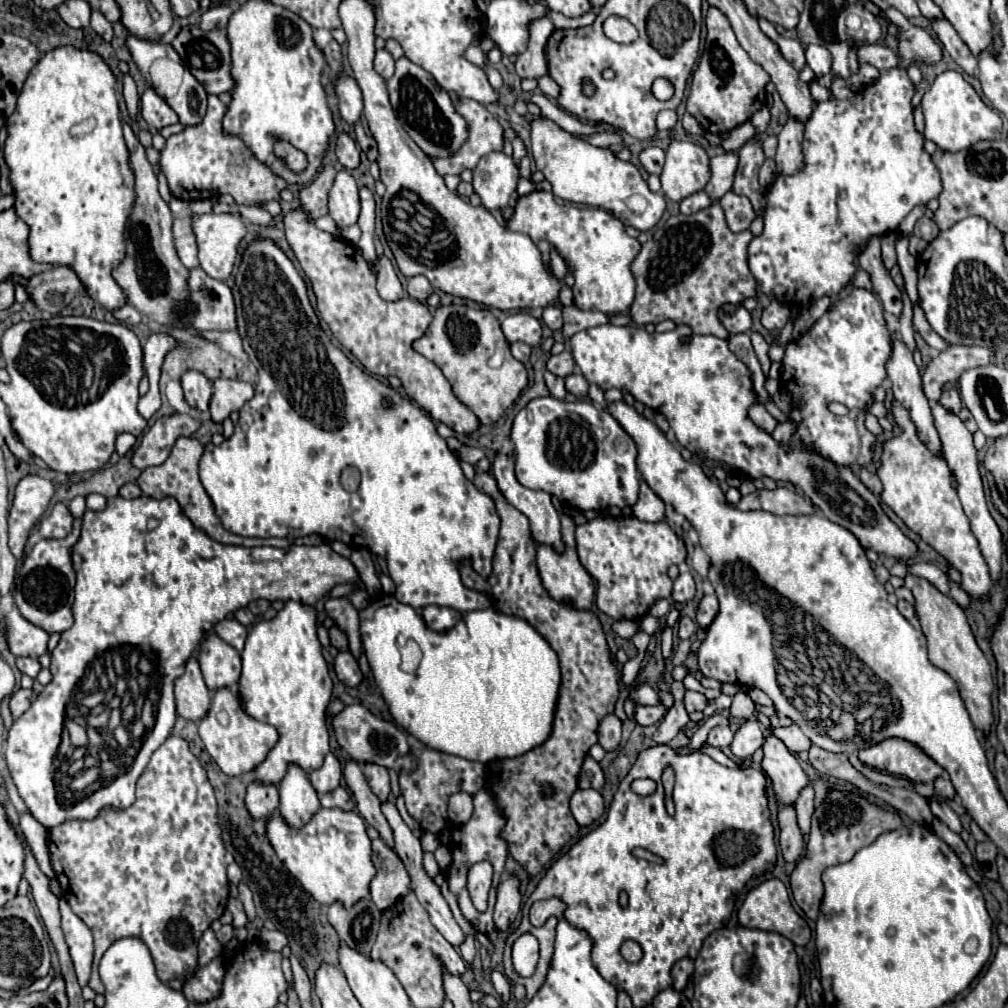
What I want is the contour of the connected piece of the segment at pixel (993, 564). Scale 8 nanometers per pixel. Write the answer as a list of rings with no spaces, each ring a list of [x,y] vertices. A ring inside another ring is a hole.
[[[939,403],[933,405],[933,417],[935,417],[935,427],[939,431],[939,437],[943,441],[943,453],[945,453],[945,461],[949,465],[949,469],[953,471],[953,475],[957,477],[957,493],[959,493],[959,501],[963,505],[965,515],[969,517],[971,523],[971,531],[979,541],[981,553],[989,565],[989,573],[993,581],[1001,579],[1001,565],[1003,565],[1003,557],[1005,557],[1005,545],[1003,545],[1003,537],[1001,531],[997,527],[997,523],[993,521],[989,509],[987,509],[987,501],[985,501],[985,493],[983,493],[983,483],[981,483],[981,475],[979,475],[979,459],[977,459],[977,449],[973,445],[973,435],[967,431],[967,427],[963,425],[963,421],[949,413],[947,409],[943,409]]]

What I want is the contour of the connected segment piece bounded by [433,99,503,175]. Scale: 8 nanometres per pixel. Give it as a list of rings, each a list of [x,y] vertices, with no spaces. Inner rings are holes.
[[[467,99],[455,107],[469,123],[469,139],[453,157],[433,159],[439,175],[459,175],[463,169],[473,169],[483,155],[503,149],[503,127],[481,103]]]

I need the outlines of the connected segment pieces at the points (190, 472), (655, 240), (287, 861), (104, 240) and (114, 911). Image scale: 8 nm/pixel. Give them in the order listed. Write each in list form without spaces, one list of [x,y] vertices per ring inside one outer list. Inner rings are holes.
[[[179,437],[173,445],[173,451],[169,455],[169,459],[157,467],[147,467],[141,471],[141,475],[137,477],[137,485],[141,487],[143,495],[149,495],[153,499],[163,499],[165,495],[175,497],[179,507],[183,509],[183,513],[193,521],[195,527],[199,527],[203,533],[207,533],[211,539],[225,543],[225,545],[241,545],[241,547],[257,547],[257,545],[273,545],[273,547],[289,547],[291,543],[287,539],[277,539],[277,537],[269,537],[269,539],[249,539],[249,537],[241,537],[235,533],[229,533],[227,529],[223,529],[219,517],[215,515],[213,503],[207,497],[199,475],[197,475],[197,465],[199,459],[203,455],[203,445],[195,439],[195,437]]]
[[[713,203],[711,207],[693,213],[693,215],[673,215],[667,219],[667,223],[653,233],[653,237],[641,247],[639,255],[631,263],[631,273],[635,277],[635,301],[629,309],[631,319],[637,325],[647,323],[661,323],[665,319],[679,323],[685,323],[693,329],[693,333],[699,335],[715,335],[721,339],[727,339],[727,329],[717,319],[717,309],[725,303],[743,303],[747,297],[755,297],[757,283],[755,277],[749,271],[747,265],[747,247],[753,237],[750,230],[742,233],[733,233],[727,227],[723,209],[719,203]]]
[[[319,809],[313,819],[303,829],[291,829],[281,815],[273,815],[267,819],[267,835],[277,853],[283,861],[287,871],[303,885],[307,893],[311,893],[319,903],[343,903],[343,907],[355,905],[359,899],[369,897],[369,883],[375,877],[375,865],[371,859],[371,839],[365,831],[365,821],[355,811],[341,811],[341,809]]]
[[[57,47],[49,53],[45,53],[39,63],[31,69],[25,85],[23,85],[23,91],[17,99],[17,107],[13,111],[13,115],[7,119],[7,141],[5,141],[5,147],[3,147],[3,155],[5,155],[5,163],[9,167],[9,181],[11,181],[11,187],[13,187],[13,197],[15,197],[15,213],[31,227],[31,233],[29,233],[29,255],[33,261],[37,263],[51,263],[51,265],[67,265],[71,267],[85,293],[97,301],[105,311],[117,311],[121,309],[125,303],[127,303],[127,297],[123,293],[123,289],[115,283],[111,271],[125,259],[125,243],[123,243],[123,231],[125,231],[125,223],[133,211],[133,205],[135,205],[135,177],[133,177],[133,171],[131,171],[131,165],[129,165],[129,149],[125,145],[125,139],[123,139],[123,131],[121,131],[121,113],[119,113],[119,103],[117,103],[117,97],[115,97],[115,75],[111,73],[111,69],[105,65],[105,61],[89,51],[89,49],[75,49],[75,47]],[[85,119],[95,119],[95,129],[85,135],[85,137],[71,137],[71,125],[75,123],[81,123]]]
[[[171,735],[149,759],[143,775],[139,777],[137,781],[137,799],[131,807],[123,809],[123,811],[115,811],[115,807],[103,807],[103,811],[95,817],[95,819],[89,819],[89,821],[79,821],[79,819],[71,819],[67,823],[61,823],[59,827],[51,827],[49,831],[49,857],[51,857],[51,865],[53,865],[53,871],[59,879],[59,885],[61,885],[61,891],[63,891],[63,897],[67,899],[69,907],[73,909],[73,913],[77,917],[81,917],[87,927],[91,929],[93,937],[95,937],[95,959],[93,959],[93,971],[91,971],[91,979],[89,979],[89,987],[95,991],[95,993],[103,993],[105,987],[99,979],[99,973],[97,973],[97,967],[99,967],[99,959],[101,955],[105,953],[105,949],[121,939],[121,937],[141,937],[151,955],[153,955],[153,961],[155,961],[155,967],[157,967],[157,977],[163,981],[163,983],[169,983],[171,979],[181,979],[181,977],[187,977],[191,975],[191,971],[195,971],[197,967],[197,941],[201,939],[201,933],[215,921],[223,915],[225,907],[227,907],[227,899],[229,899],[229,881],[227,881],[227,865],[233,863],[233,855],[225,851],[223,847],[223,841],[221,841],[221,831],[219,831],[219,825],[217,825],[217,801],[215,801],[215,793],[213,793],[213,787],[209,785],[207,781],[207,775],[205,775],[205,769],[201,767],[201,763],[197,761],[197,757],[189,751],[189,745],[185,739],[181,737],[175,737]]]

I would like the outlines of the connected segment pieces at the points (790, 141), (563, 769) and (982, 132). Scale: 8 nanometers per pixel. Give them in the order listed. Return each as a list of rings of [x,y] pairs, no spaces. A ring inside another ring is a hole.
[[[789,117],[779,133],[779,147],[775,155],[775,163],[779,173],[791,175],[801,169],[803,155],[801,155],[801,141],[803,141],[803,123],[795,117]]]
[[[477,473],[473,483],[479,491],[491,495],[501,519],[493,573],[487,577],[487,589],[493,597],[491,605],[495,611],[515,615],[535,627],[557,653],[561,667],[561,687],[555,705],[553,729],[547,741],[519,757],[497,759],[485,767],[485,789],[493,793],[497,809],[505,819],[501,837],[507,841],[511,857],[529,873],[529,877],[535,877],[563,849],[563,845],[579,833],[579,823],[569,811],[569,799],[577,789],[577,775],[583,759],[587,757],[589,747],[597,743],[597,727],[603,717],[613,713],[619,699],[619,671],[611,661],[607,641],[595,613],[561,605],[543,589],[535,565],[537,543],[531,539],[527,517],[503,499],[493,475]],[[547,785],[551,787],[549,797],[543,795]]]
[[[957,71],[941,73],[923,95],[921,107],[925,117],[925,139],[933,141],[943,151],[961,151],[981,139],[1001,139],[1001,117],[981,101],[975,89]]]

